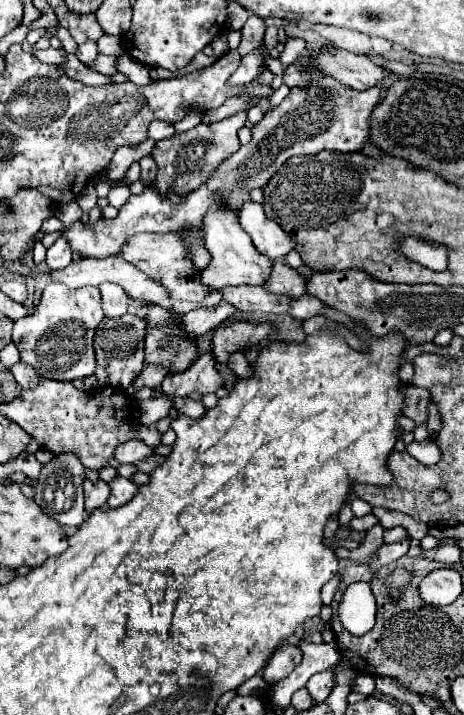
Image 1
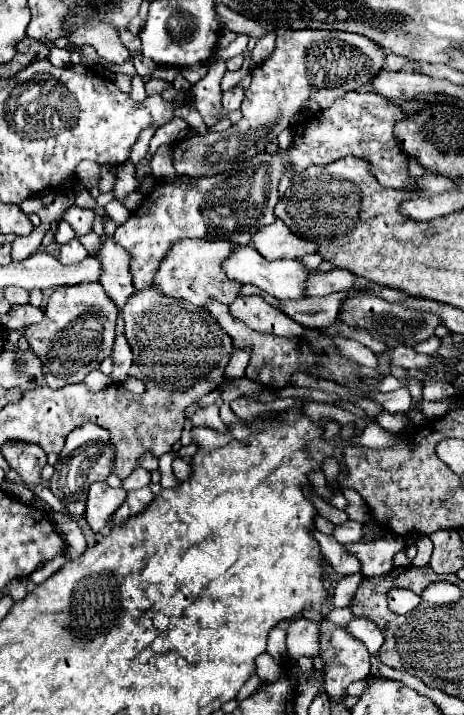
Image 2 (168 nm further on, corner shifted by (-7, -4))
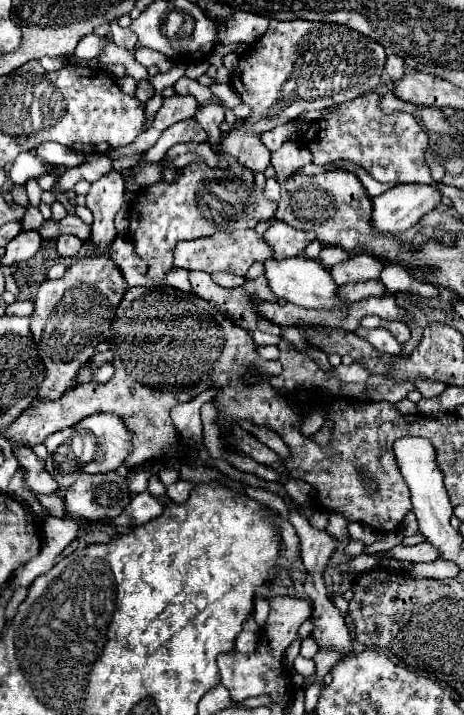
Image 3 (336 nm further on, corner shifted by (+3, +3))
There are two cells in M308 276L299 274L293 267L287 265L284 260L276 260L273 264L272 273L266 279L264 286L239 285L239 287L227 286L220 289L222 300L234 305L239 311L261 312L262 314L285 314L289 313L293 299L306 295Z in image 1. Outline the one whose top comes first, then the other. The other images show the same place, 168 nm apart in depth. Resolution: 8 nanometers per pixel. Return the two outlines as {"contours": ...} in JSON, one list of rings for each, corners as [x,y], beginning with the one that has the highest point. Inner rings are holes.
{"contours":[[[[276,260],[272,273],[264,284],[265,290],[279,295],[287,295],[293,299],[306,295],[308,276],[299,274],[293,267],[287,265],[284,260]]],[[[239,285],[220,289],[222,300],[234,305],[239,311],[262,314],[289,313],[293,298],[265,290],[265,286]]]]}

